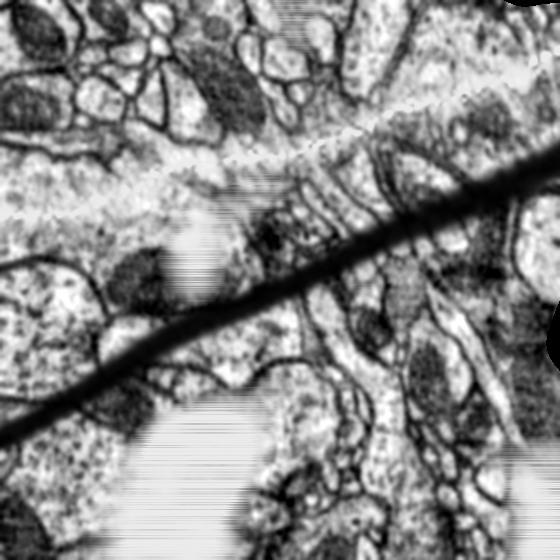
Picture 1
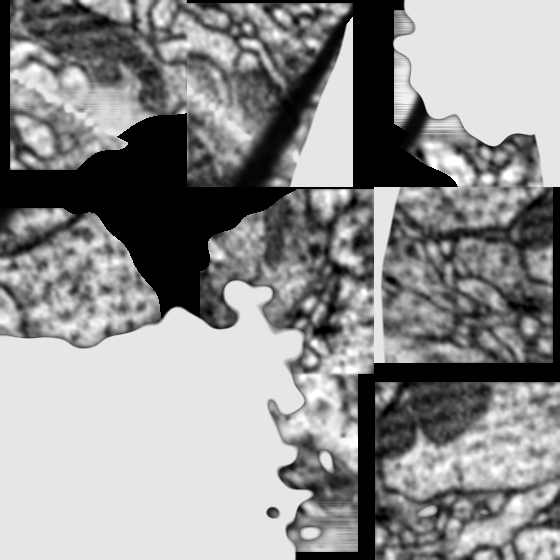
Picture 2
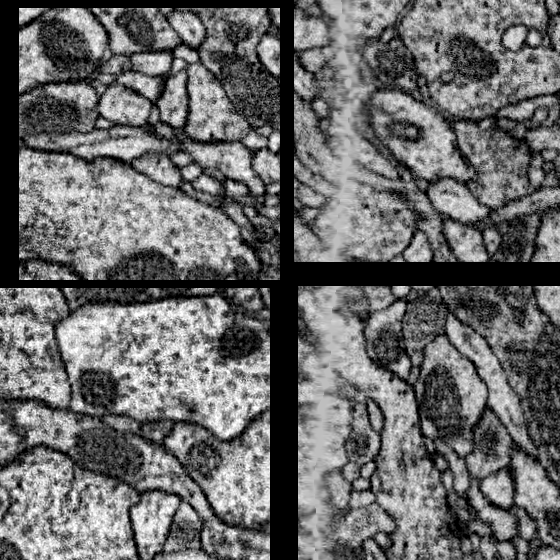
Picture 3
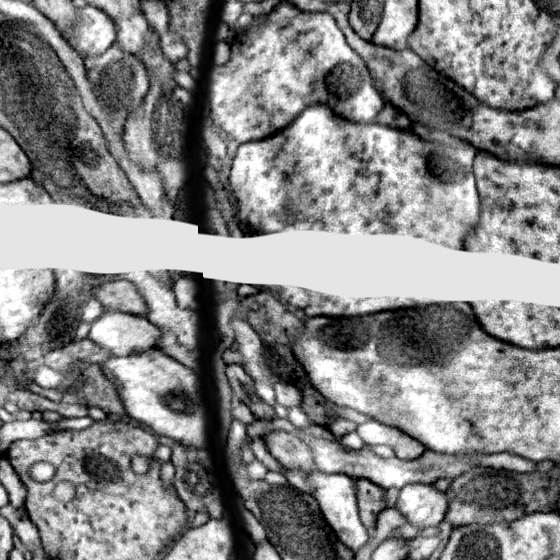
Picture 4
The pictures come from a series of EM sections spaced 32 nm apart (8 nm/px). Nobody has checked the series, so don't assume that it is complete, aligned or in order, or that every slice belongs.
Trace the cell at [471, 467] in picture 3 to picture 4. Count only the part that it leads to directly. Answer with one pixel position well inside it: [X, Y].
[118, 77]

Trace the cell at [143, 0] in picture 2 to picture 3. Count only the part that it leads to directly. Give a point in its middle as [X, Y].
[145, 86]

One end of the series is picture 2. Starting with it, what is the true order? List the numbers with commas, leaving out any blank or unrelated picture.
2, 4, 1, 3

